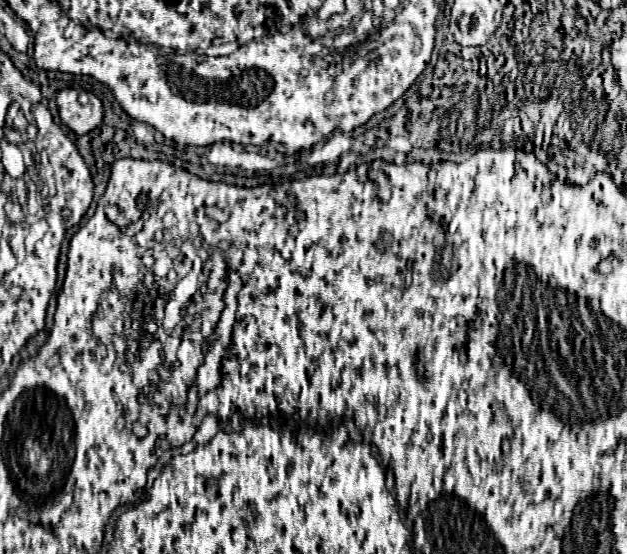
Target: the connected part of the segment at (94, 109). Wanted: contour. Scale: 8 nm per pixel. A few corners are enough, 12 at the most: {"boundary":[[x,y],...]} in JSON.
{"boundary":[[77,90],[57,92],[63,124],[77,136],[103,122],[95,94],[81,104]]}

